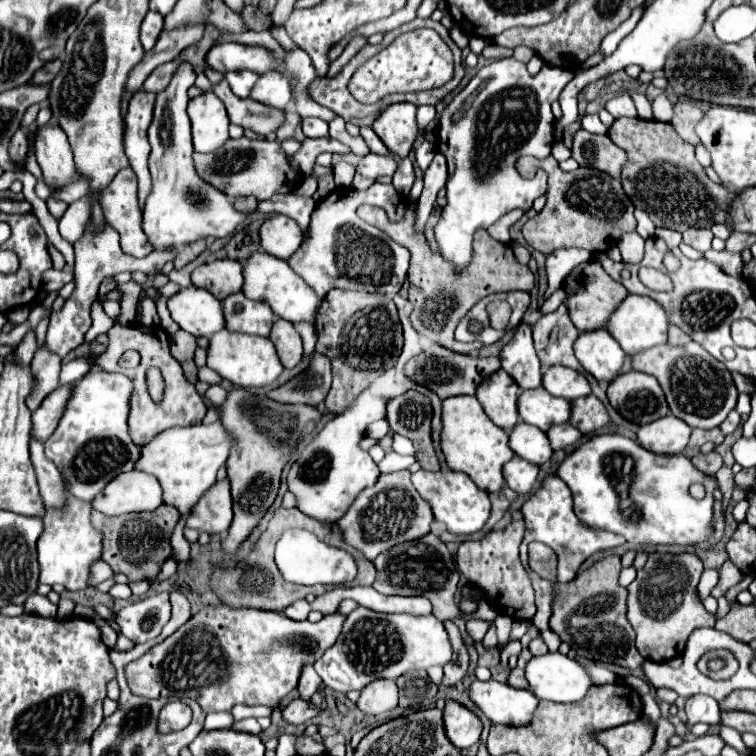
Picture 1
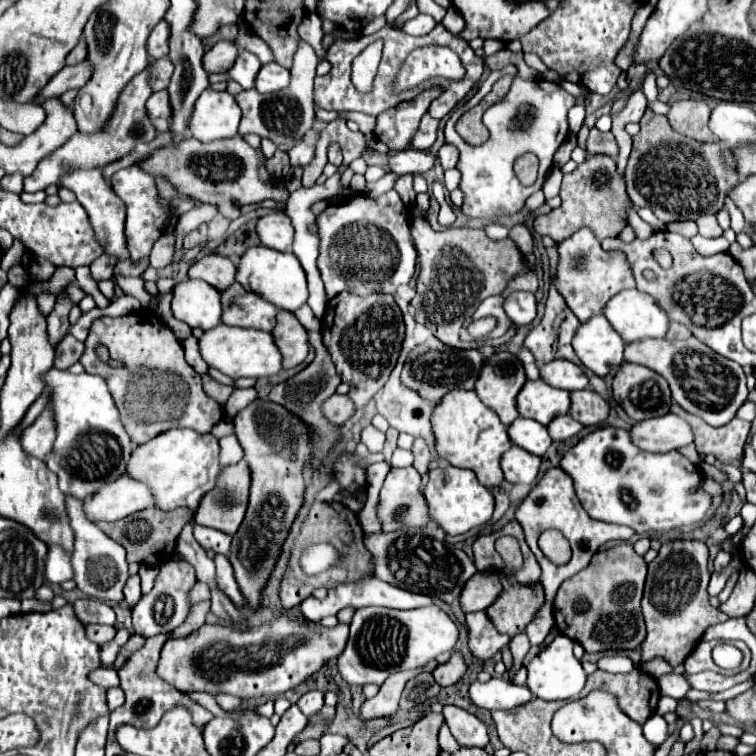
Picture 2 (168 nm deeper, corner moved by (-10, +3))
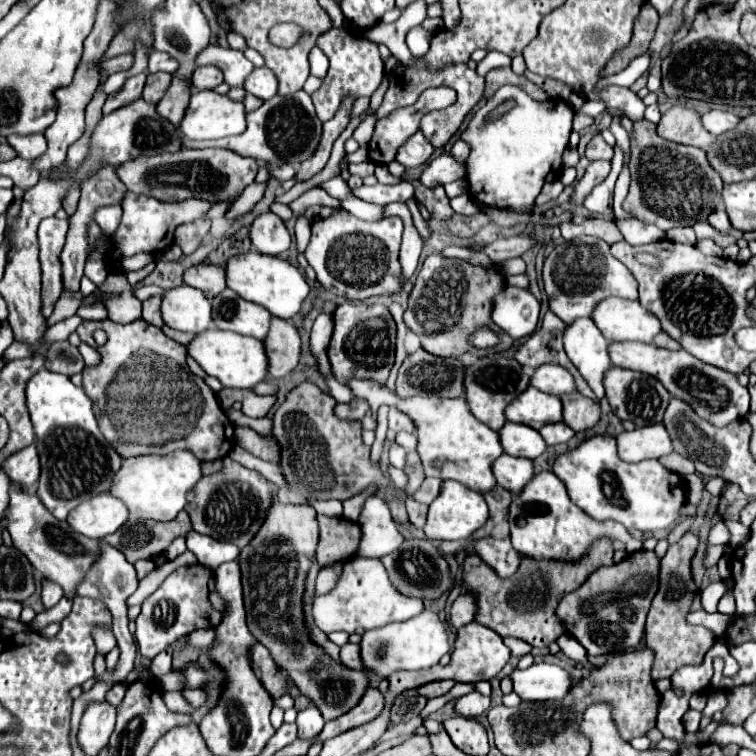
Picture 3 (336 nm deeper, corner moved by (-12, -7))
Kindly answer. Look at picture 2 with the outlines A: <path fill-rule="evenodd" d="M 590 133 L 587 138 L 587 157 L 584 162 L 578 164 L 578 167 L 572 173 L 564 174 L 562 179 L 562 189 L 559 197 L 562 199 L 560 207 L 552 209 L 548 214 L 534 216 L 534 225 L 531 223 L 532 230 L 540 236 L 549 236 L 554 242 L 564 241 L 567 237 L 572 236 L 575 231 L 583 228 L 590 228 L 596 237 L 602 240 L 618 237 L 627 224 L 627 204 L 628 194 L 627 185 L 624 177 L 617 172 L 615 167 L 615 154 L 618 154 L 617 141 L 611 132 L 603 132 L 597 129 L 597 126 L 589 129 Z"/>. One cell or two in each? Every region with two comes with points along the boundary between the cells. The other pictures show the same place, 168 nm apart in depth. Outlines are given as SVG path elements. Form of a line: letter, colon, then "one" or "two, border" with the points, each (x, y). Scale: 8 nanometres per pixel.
A: two, border (587, 154), (601, 153), (614, 158)

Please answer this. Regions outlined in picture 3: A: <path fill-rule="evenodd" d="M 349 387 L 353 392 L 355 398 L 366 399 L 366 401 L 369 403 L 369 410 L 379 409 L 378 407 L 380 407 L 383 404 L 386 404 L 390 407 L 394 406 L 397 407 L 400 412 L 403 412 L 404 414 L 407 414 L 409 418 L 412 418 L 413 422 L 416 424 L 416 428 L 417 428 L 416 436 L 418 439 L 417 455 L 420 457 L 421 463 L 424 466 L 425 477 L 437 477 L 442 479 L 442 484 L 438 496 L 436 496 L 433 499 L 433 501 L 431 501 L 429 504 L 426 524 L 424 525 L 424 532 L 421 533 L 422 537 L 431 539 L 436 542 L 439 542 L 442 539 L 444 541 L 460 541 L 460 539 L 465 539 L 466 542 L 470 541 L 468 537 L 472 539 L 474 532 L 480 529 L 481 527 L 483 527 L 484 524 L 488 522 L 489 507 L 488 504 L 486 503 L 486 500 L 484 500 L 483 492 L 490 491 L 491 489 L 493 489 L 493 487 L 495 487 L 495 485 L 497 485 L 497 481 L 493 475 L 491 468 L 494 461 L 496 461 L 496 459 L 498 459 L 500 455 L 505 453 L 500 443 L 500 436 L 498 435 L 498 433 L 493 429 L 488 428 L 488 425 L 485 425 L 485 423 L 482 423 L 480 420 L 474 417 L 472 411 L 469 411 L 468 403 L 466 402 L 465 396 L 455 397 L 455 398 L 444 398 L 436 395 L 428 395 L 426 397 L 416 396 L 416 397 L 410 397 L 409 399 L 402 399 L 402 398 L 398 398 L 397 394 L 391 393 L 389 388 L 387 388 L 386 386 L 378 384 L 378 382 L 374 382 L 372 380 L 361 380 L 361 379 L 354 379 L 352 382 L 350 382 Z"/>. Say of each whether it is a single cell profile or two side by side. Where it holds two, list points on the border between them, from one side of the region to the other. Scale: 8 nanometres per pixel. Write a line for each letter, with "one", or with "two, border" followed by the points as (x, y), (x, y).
A: two, border (442, 480), (458, 480), (482, 493)

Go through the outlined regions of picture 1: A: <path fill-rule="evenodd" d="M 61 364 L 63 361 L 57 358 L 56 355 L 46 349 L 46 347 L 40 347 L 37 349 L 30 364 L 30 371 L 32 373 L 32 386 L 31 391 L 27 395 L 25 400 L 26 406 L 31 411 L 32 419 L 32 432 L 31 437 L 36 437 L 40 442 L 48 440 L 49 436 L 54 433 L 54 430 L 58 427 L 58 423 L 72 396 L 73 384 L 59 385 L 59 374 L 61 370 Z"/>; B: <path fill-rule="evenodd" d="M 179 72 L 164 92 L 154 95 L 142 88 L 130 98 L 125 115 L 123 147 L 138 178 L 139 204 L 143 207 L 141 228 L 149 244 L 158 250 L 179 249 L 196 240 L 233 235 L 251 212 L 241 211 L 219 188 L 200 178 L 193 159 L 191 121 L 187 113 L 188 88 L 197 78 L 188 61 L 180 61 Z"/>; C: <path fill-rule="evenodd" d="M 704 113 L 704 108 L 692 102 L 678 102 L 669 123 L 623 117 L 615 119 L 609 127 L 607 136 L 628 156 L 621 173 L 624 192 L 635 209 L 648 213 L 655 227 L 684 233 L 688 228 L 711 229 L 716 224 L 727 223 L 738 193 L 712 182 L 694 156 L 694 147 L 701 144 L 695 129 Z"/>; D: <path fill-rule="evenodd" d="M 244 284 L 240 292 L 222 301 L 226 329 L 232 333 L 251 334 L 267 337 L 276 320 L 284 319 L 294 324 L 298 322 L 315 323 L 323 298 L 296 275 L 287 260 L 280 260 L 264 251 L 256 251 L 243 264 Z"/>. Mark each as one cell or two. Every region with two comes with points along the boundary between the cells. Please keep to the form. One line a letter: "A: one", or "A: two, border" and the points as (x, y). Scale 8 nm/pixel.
A: two, border (58, 384), (44, 398), (31, 412)
B: two, border (156, 95), (152, 118), (146, 131), (150, 147), (150, 189), (143, 207)
C: two, border (669, 122), (682, 138), (694, 146)
D: two, border (241, 290), (249, 299), (263, 301), (278, 318)

